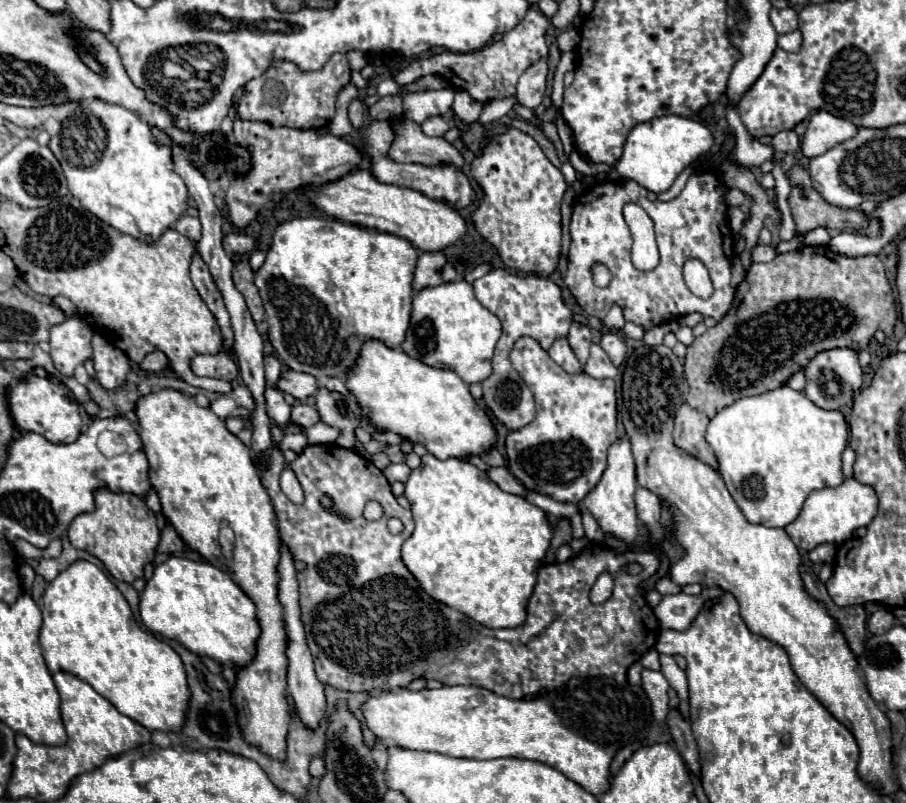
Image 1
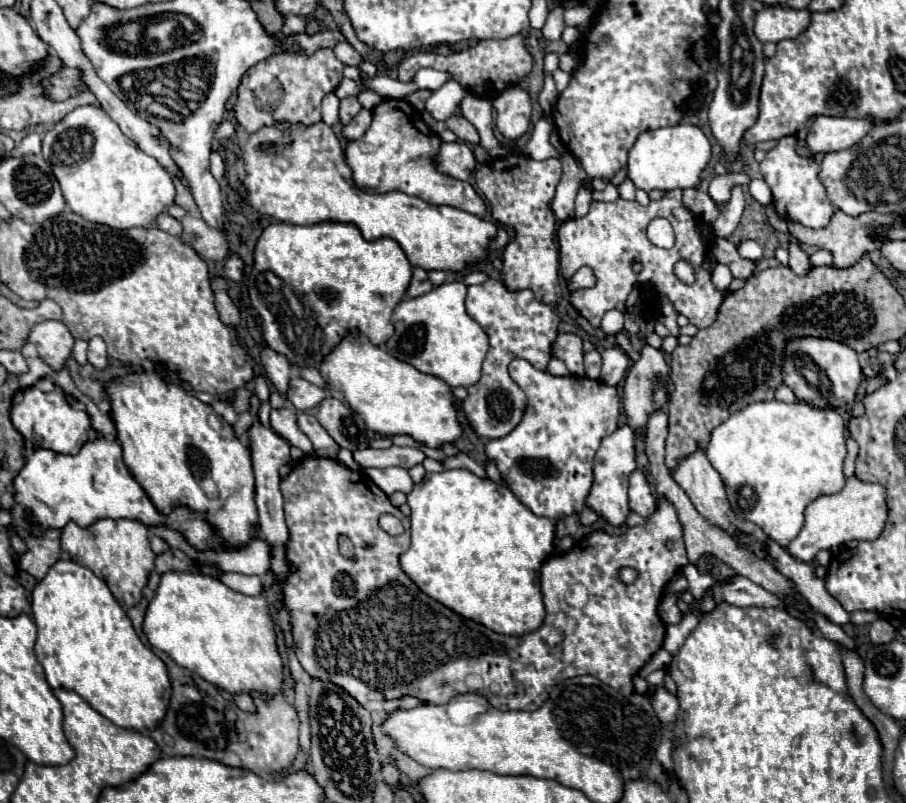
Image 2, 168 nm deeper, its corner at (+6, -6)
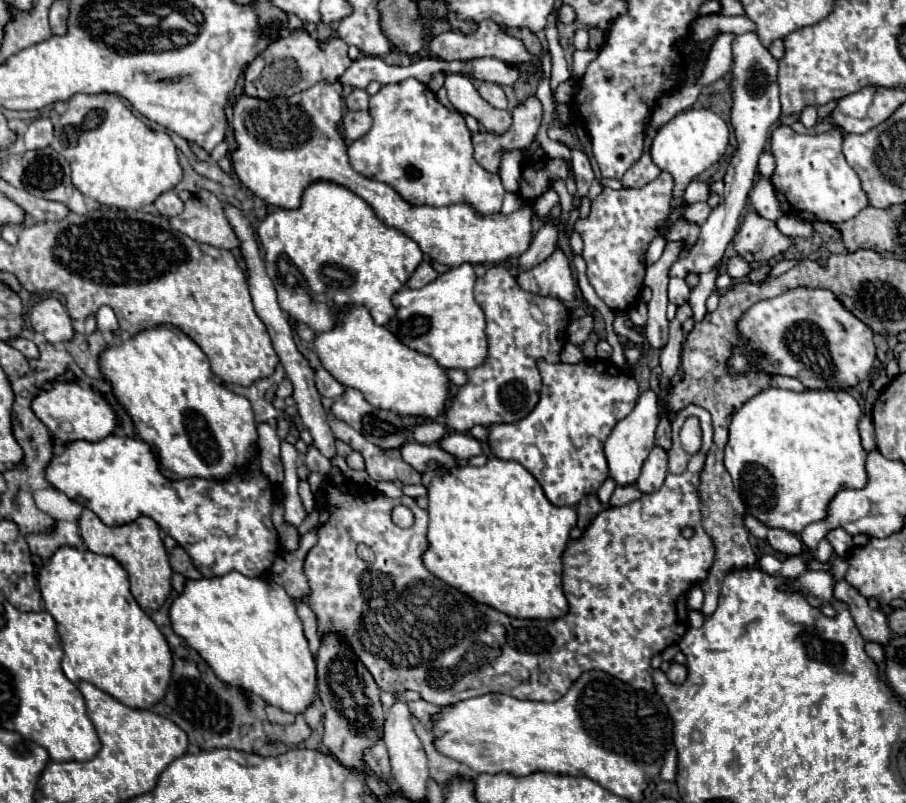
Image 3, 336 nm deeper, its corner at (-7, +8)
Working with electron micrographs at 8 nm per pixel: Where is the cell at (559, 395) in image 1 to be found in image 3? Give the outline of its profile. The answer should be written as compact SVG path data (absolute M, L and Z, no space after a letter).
M587 359L577 365L537 361L543 377L537 407L517 423L489 427L495 457L521 463L543 487L547 499L561 507L575 507L585 495L595 495L609 477L603 443L617 421L625 419L639 397L637 381L621 367Z

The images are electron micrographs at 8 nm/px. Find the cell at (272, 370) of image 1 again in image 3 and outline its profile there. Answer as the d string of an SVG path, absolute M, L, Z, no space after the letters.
M259 423L257 433L261 475L267 477L271 483L283 483L283 465L279 459L279 437L275 433L275 427L269 423Z

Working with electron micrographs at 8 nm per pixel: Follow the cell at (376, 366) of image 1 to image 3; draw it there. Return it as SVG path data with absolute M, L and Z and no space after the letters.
M353 307L339 317L333 331L313 341L323 367L345 387L359 389L371 405L399 415L437 419L449 399L449 377L433 357L405 347L387 327L375 325L365 307Z

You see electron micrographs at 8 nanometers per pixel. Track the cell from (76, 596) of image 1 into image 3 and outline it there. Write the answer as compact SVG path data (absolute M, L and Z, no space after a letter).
M61 547L51 557L49 565L41 569L39 589L45 609L57 623L57 633L63 645L61 667L69 681L89 681L133 709L151 709L165 697L167 685L171 683L171 649L155 621L133 599L127 571L113 557L95 555L89 549Z

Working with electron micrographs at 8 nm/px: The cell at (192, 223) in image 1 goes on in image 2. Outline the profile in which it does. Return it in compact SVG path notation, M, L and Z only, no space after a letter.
M160 213L160 215L154 219L154 225L156 225L158 229L170 233L170 235L180 235L180 231L182 231L180 221L174 219L174 217L170 217L168 213Z

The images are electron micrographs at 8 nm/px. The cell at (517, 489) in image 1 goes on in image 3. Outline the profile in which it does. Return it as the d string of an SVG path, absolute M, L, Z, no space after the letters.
M453 431L447 437L443 437L437 445L443 451L447 451L447 453L463 459L463 461L467 461L469 457L475 457L475 455L483 453L481 443L475 437L471 437L469 433L457 433L457 431Z

